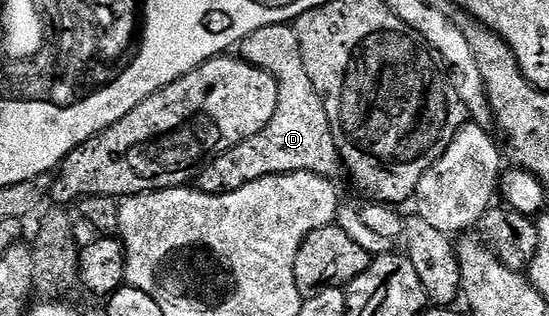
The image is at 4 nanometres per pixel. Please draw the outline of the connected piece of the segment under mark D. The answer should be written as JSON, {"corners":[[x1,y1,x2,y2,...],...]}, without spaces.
{"corners":[[292,24,268,25,259,27,259,31,251,31,251,35,244,37,240,43,239,56,274,77,279,87,279,103,267,127,202,168,199,174,200,192,230,193,239,187,247,187,247,183,280,173,317,173,330,179,342,176,341,152,337,149,337,141,327,119,325,103,315,91,311,79,307,79,303,51,299,51,299,35]]}

